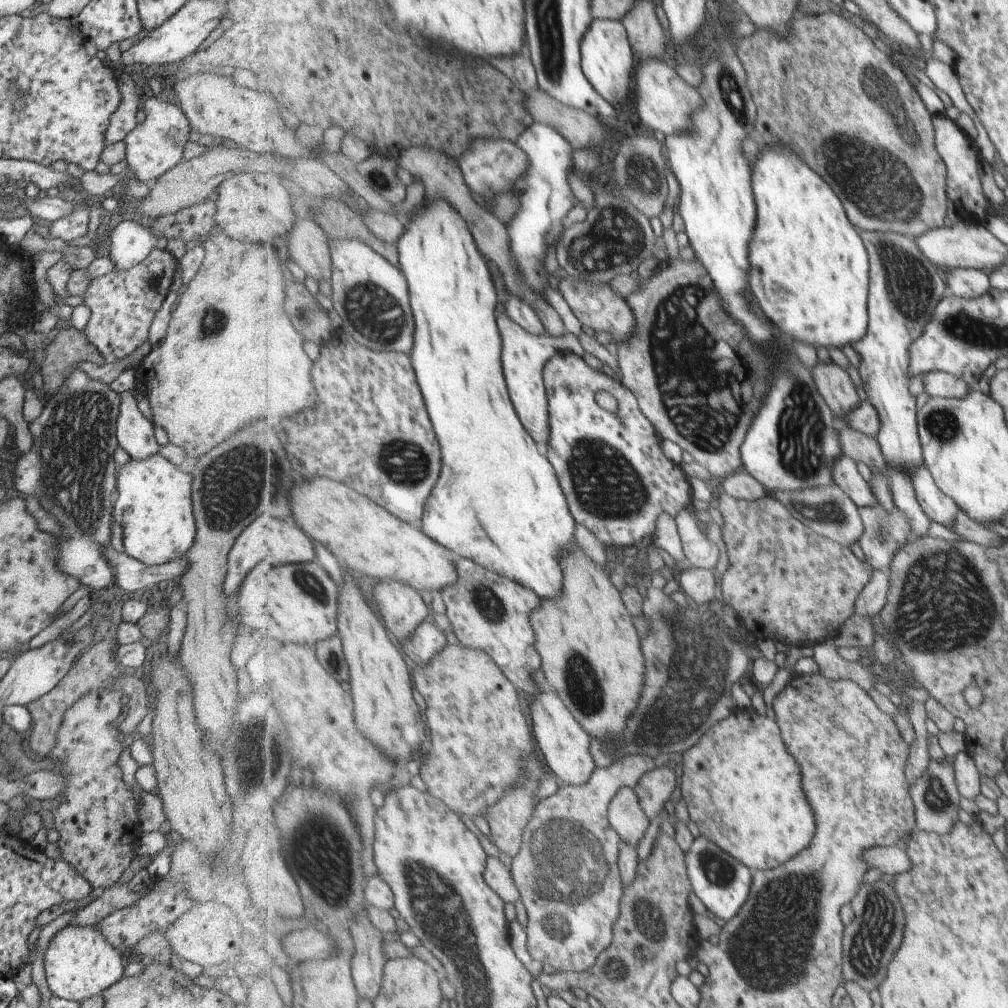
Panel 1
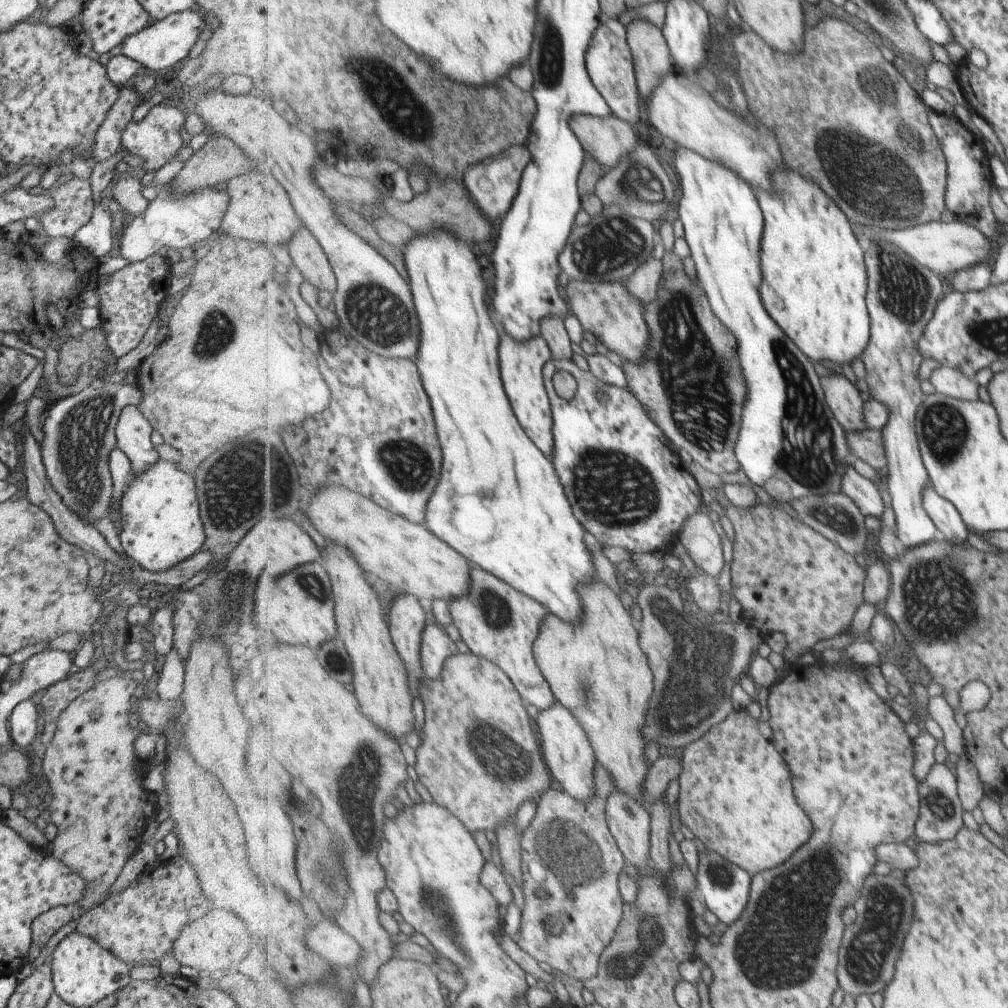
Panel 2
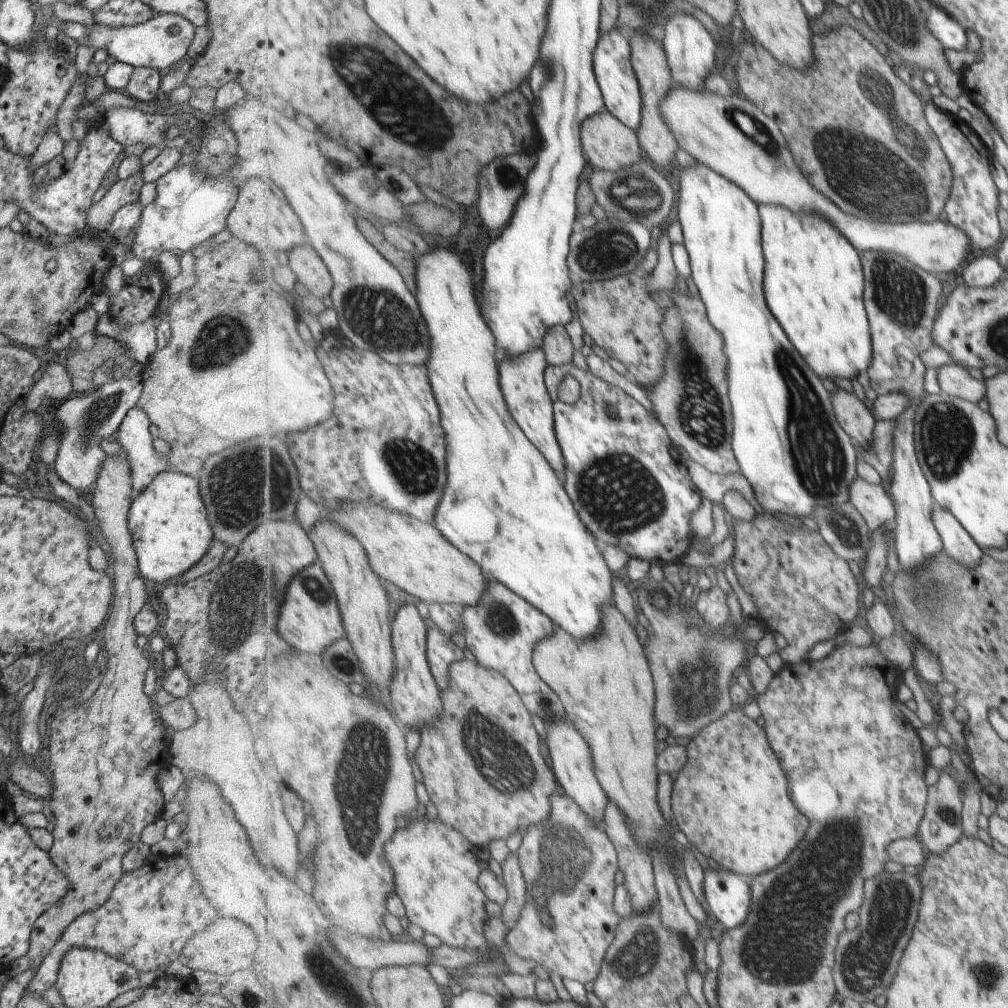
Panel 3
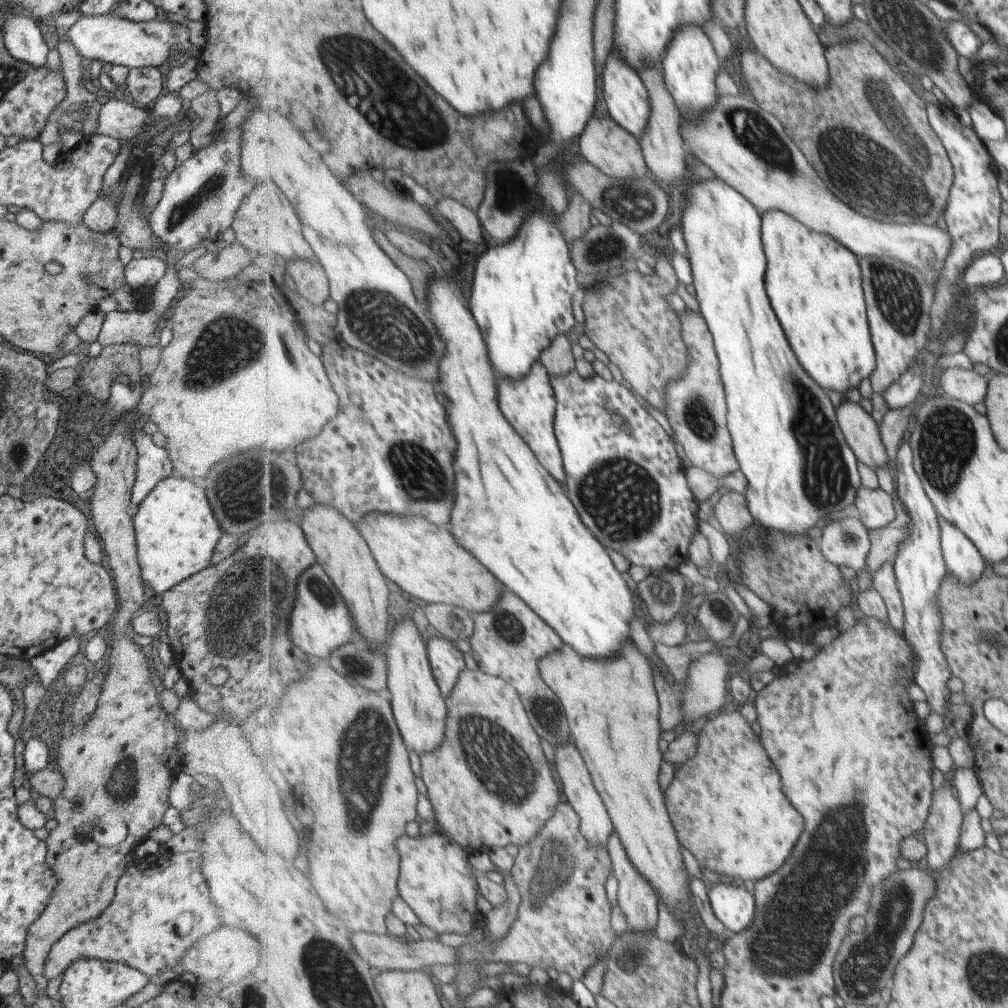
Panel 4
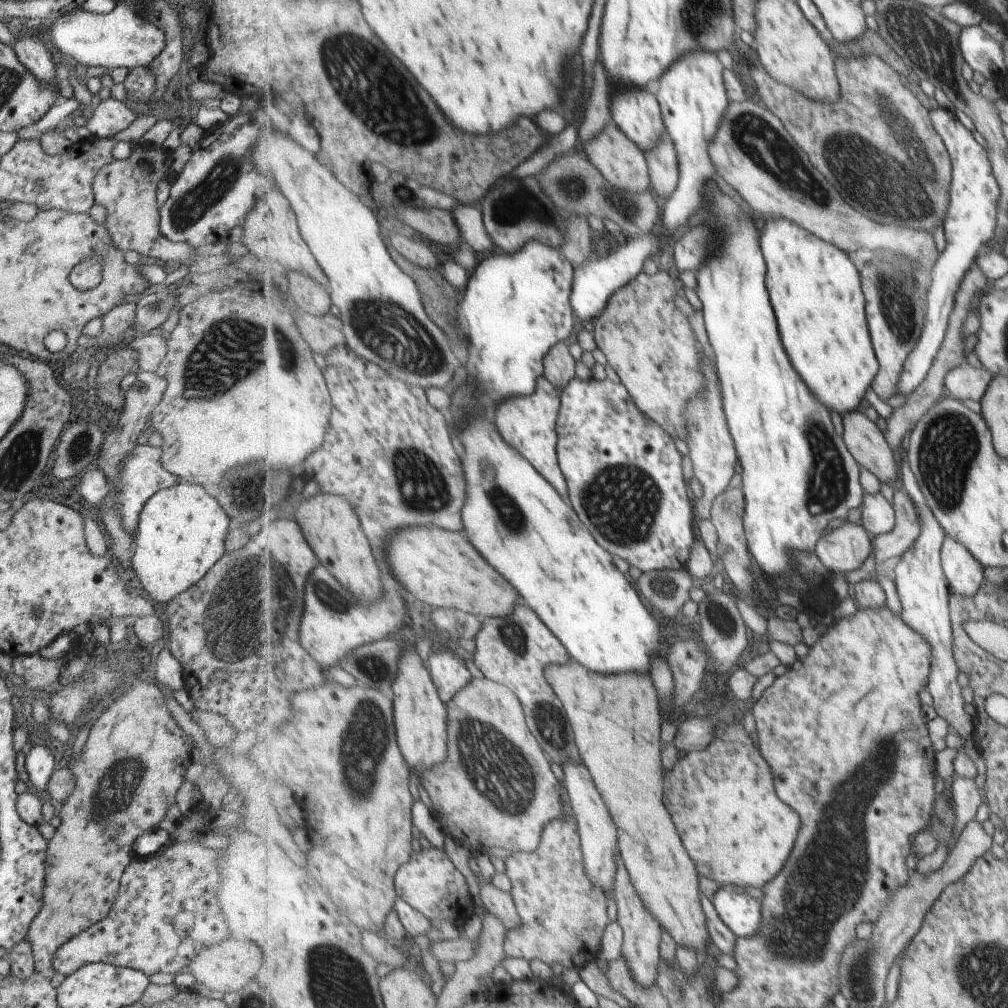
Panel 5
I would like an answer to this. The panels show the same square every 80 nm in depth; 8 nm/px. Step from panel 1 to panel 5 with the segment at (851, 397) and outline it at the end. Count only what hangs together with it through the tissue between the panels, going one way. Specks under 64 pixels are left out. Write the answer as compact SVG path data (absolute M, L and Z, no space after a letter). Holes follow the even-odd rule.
M864 409L847 411L841 416L843 437L852 455L861 467L868 468L877 475L882 484L899 482L900 466L895 452L887 442L884 432L869 419Z

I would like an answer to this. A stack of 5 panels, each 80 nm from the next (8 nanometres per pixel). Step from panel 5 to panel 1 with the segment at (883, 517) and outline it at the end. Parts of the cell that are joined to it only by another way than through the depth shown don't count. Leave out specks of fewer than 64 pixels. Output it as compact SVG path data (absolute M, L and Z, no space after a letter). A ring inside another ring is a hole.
M839 455L834 462L834 482L837 483L859 507L875 506L875 494L869 481L861 474L855 462L846 455Z

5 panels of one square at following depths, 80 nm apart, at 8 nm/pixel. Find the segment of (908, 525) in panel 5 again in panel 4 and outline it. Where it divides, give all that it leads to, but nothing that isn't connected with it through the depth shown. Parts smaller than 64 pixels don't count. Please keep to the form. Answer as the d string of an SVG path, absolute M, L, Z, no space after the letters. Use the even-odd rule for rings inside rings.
M897 495L894 498L897 518L890 525L872 532L872 547L866 558L867 570L871 574L879 572L885 562L891 560L895 562L899 545L908 531L909 513L906 511L901 499Z

